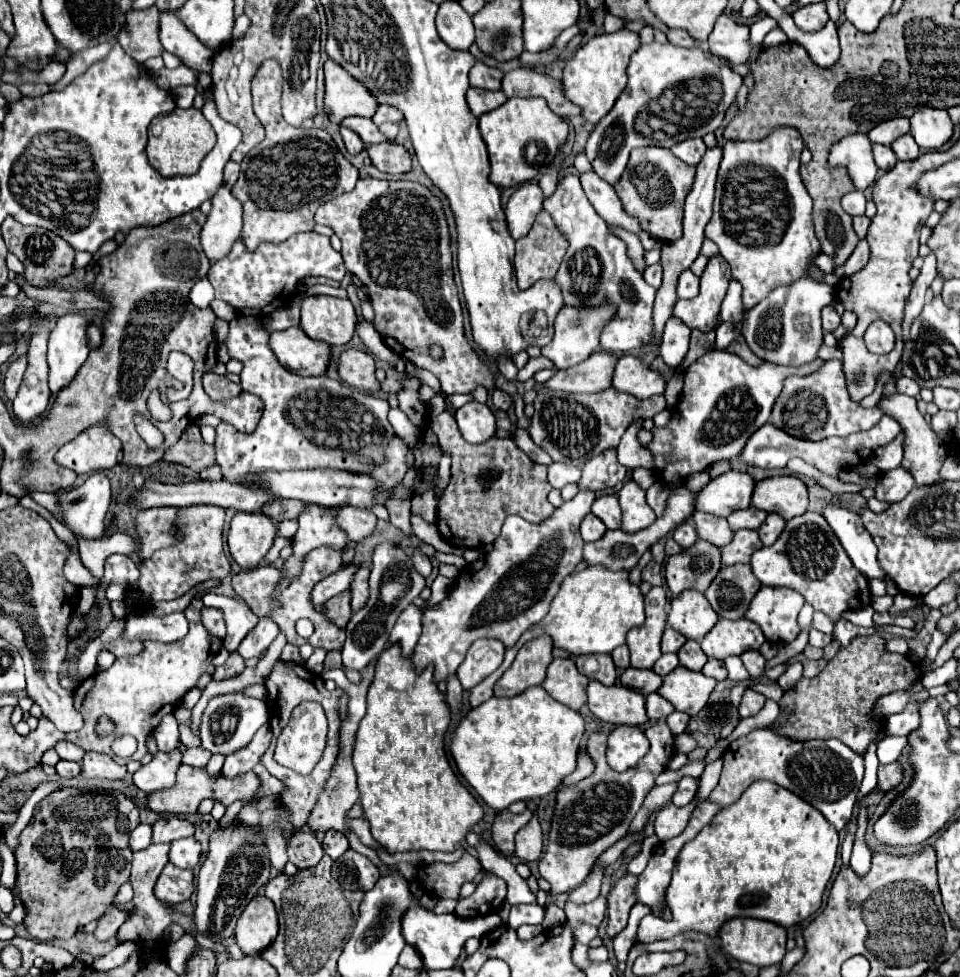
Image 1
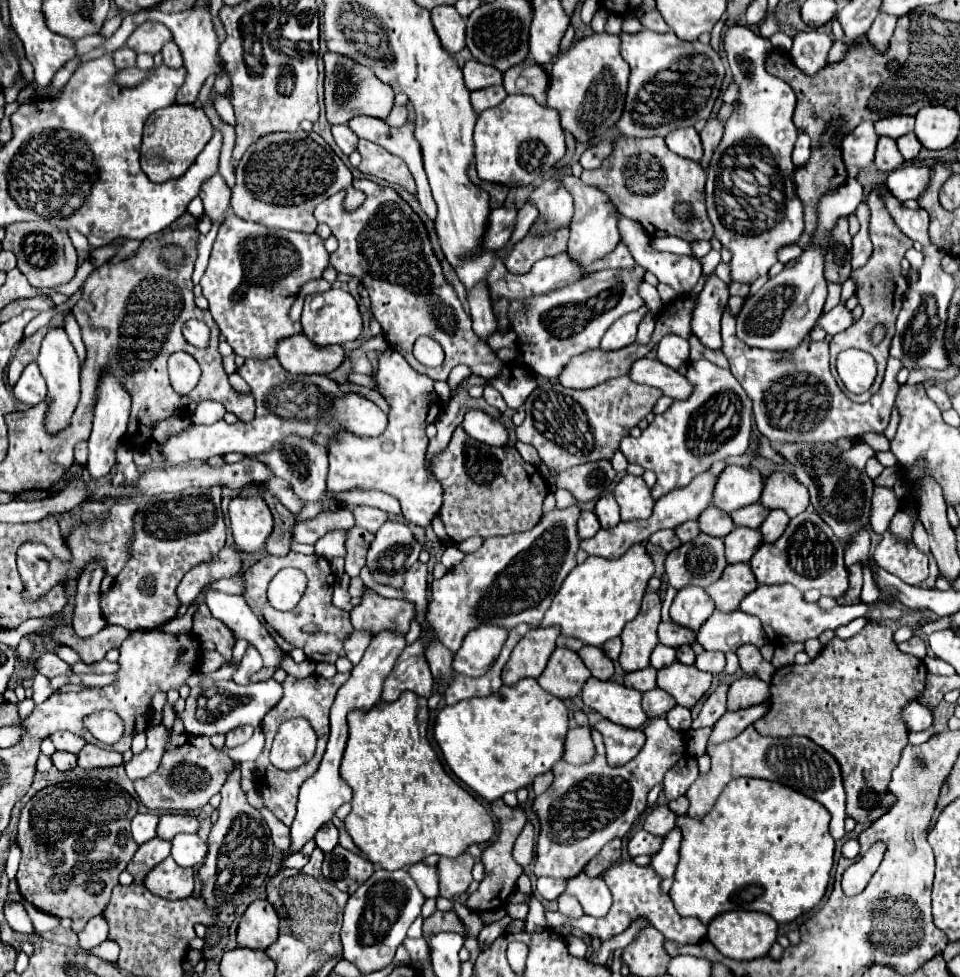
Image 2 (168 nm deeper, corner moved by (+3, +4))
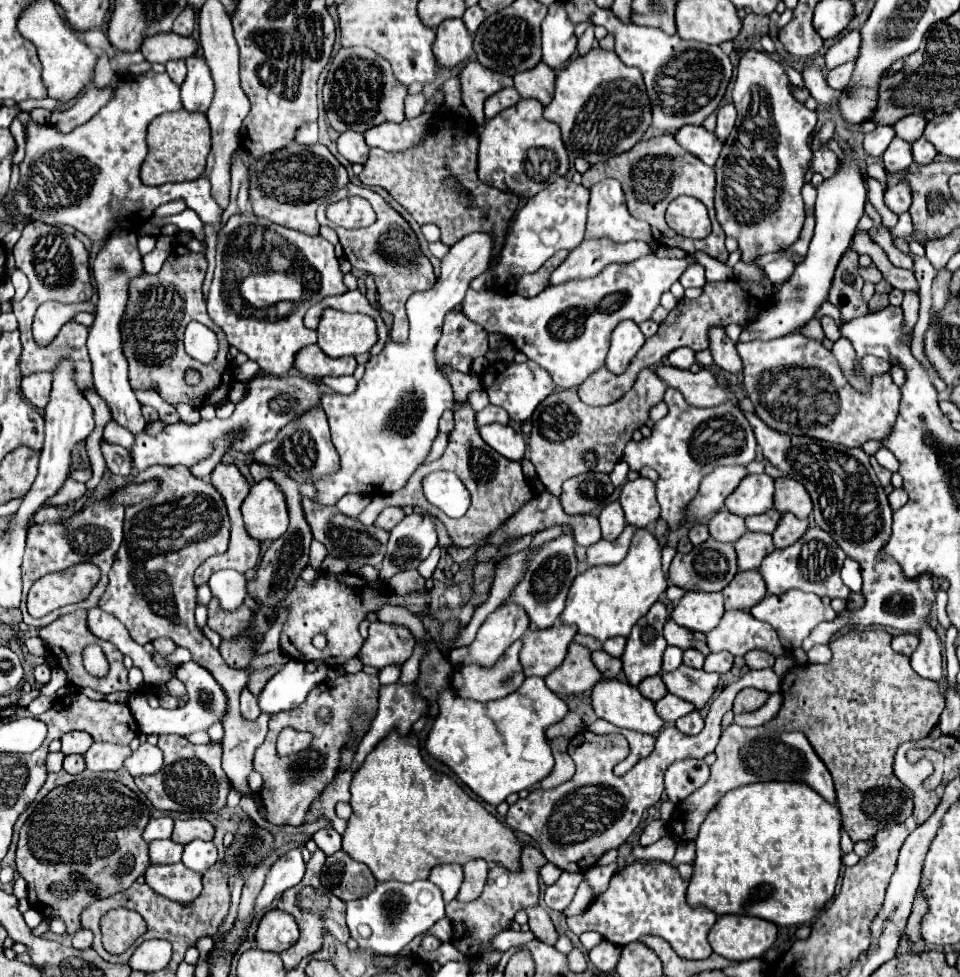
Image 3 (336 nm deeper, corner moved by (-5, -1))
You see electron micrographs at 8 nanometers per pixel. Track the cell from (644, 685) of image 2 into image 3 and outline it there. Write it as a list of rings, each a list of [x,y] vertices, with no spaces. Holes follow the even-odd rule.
[[[660,674],[644,678],[644,680],[638,684],[638,690],[642,692],[642,696],[646,696],[646,698],[652,700],[652,702],[656,702],[656,700],[660,700],[662,696],[668,694],[668,690],[666,690],[666,686],[664,686]]]

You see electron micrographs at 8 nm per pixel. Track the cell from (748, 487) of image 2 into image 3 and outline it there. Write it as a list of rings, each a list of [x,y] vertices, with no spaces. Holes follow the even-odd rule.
[[[750,474],[726,498],[726,508],[738,516],[762,514],[772,508],[774,480],[768,474]]]

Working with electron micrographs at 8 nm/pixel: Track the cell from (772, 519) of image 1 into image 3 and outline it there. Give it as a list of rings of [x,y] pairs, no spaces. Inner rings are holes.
[[[782,514],[780,524],[776,526],[772,538],[774,538],[774,546],[776,548],[786,548],[790,544],[794,544],[808,528],[808,520],[800,520],[794,514]]]

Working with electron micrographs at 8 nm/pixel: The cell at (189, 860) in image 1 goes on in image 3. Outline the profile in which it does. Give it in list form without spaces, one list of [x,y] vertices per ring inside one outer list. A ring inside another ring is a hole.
[[[192,840],[184,846],[182,862],[186,868],[196,872],[206,872],[216,862],[216,846],[204,840]]]

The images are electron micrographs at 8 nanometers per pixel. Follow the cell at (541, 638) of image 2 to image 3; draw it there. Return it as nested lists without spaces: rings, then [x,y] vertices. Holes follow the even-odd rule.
[[[556,622],[548,630],[528,630],[522,636],[522,652],[520,664],[524,668],[524,676],[540,676],[546,678],[552,670],[560,666],[566,656],[566,648],[576,634],[576,626],[568,626]]]

